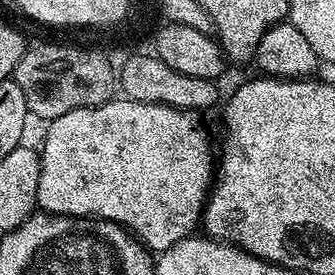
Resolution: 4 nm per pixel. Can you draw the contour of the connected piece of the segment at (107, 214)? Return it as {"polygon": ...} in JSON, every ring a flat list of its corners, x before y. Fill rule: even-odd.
{"polygon":[[111,98,106,103,95,108,68,110,68,114,60,114,60,118,49,121,45,125,46,137,40,143,40,186,38,187,38,208,43,212,51,212,53,216,77,216,96,220,110,220,125,228,130,235,135,236,151,253,160,254,168,250,176,242,185,240,199,227,202,219,202,209,206,207,206,198,212,191,216,175,216,152,210,149,210,136,202,128,194,125,195,113,186,112,182,108,169,108,163,104,136,102,125,98]]}

